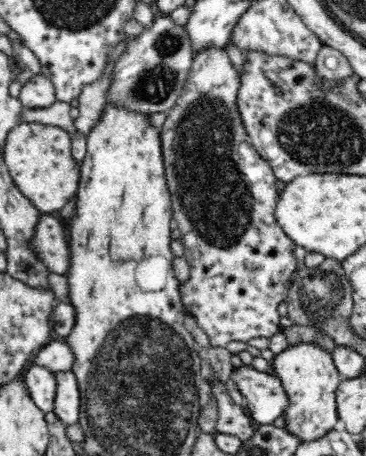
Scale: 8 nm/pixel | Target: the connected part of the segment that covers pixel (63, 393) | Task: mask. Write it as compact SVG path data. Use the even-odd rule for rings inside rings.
M66 372L54 373L56 394L54 414L65 425L76 425L80 414L80 391L75 374Z

